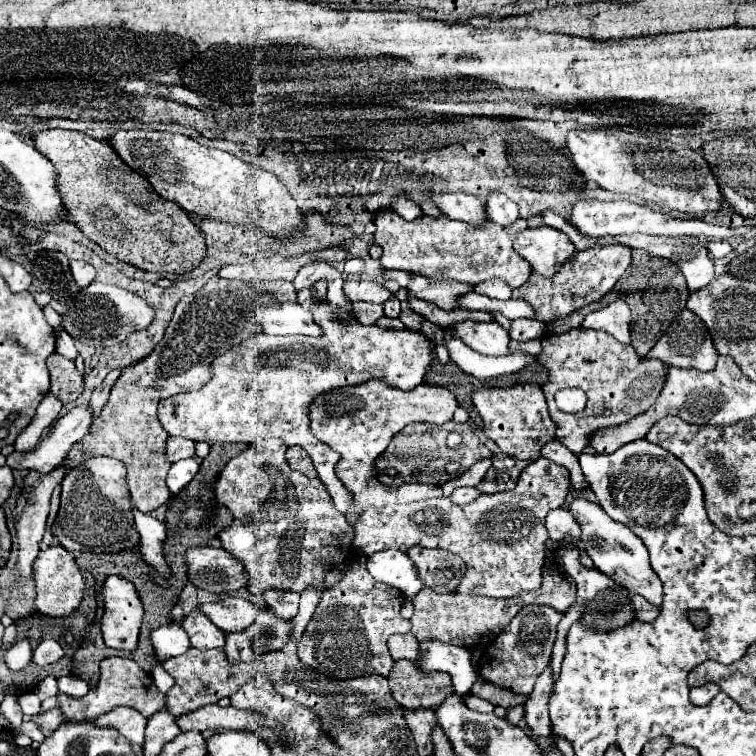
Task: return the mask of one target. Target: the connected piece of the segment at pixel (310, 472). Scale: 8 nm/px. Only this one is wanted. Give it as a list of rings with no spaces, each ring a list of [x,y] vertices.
[[[288,447],[286,449],[286,461],[292,469],[304,473],[306,477],[310,477],[310,479],[316,477],[316,469],[314,469],[310,457],[306,455],[306,451],[302,447]]]

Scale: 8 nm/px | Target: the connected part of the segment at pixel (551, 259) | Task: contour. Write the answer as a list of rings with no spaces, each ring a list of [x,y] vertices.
[[[552,227],[524,229],[514,241],[514,249],[532,265],[536,273],[544,277],[552,277],[576,251],[572,241],[562,231]]]

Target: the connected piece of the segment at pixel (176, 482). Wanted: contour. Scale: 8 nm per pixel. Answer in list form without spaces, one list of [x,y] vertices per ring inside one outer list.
[[[194,457],[174,463],[174,465],[170,467],[170,471],[168,471],[168,481],[166,481],[166,483],[168,483],[168,489],[170,489],[172,493],[182,491],[182,489],[192,481],[192,477],[198,473],[198,463],[200,463],[200,461],[196,461]]]

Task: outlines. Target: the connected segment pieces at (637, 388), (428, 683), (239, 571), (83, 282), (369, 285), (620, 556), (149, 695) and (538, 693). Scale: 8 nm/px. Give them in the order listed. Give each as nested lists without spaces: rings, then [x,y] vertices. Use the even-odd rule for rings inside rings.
[[[572,329],[560,335],[544,335],[538,363],[548,369],[548,381],[542,385],[550,417],[556,423],[556,439],[570,451],[584,451],[586,437],[602,427],[612,427],[630,421],[644,413],[662,391],[666,379],[666,365],[658,359],[642,359],[632,345],[620,345],[614,337],[590,329]],[[564,387],[578,387],[588,395],[588,403],[578,413],[564,413],[556,407],[554,393]]]
[[[408,659],[396,661],[392,665],[388,683],[392,697],[408,709],[434,709],[452,693],[452,681],[446,673],[424,675],[416,669],[414,661]]]
[[[196,547],[186,553],[188,579],[210,593],[230,593],[248,585],[244,565],[226,549]]]
[[[70,261],[70,269],[72,269],[72,275],[78,283],[78,287],[86,287],[94,281],[96,273],[94,273],[94,267],[86,261]]]
[[[346,281],[344,293],[350,297],[350,301],[386,302],[386,289],[374,281]]]
[[[584,497],[574,499],[568,505],[568,511],[574,515],[574,519],[578,521],[578,525],[582,529],[580,541],[582,541],[588,557],[594,561],[594,565],[598,569],[602,569],[602,573],[612,577],[616,583],[620,583],[626,589],[630,589],[630,593],[642,595],[652,605],[660,607],[662,605],[662,581],[658,579],[658,575],[654,573],[654,569],[648,563],[646,545],[626,525],[616,523],[614,519],[610,519],[602,511],[600,505],[592,503],[592,501],[584,499]]]
[[[110,657],[100,663],[98,687],[92,689],[86,697],[74,699],[68,695],[58,695],[58,699],[60,699],[60,711],[70,721],[92,721],[94,717],[100,717],[112,711],[114,707],[132,707],[138,709],[142,715],[150,717],[152,713],[164,709],[166,705],[166,695],[156,689],[152,675],[140,669],[132,659],[124,659],[124,657]]]
[[[548,665],[546,671],[542,671],[542,675],[538,677],[534,691],[526,701],[524,721],[536,737],[548,737],[552,733],[552,723],[548,715],[550,693],[554,693],[554,679],[552,679],[552,667]]]

